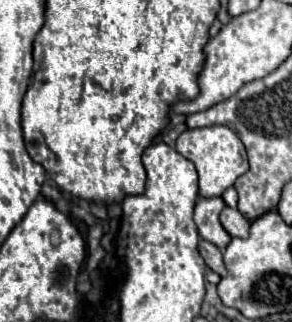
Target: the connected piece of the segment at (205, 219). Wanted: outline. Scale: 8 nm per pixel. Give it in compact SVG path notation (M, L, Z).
M200 197L194 207L194 223L198 225L200 237L204 241L214 243L220 251L224 251L232 239L218 221L222 209L224 209L222 197Z

